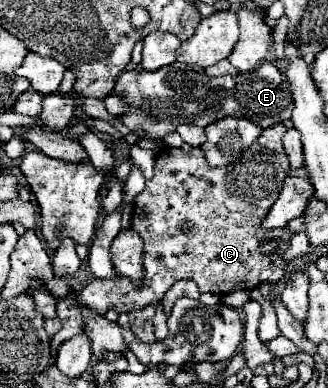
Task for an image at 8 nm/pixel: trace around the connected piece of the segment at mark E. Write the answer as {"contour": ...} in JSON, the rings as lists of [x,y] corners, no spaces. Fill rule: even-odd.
{"contour":[[[260,63],[252,71],[244,75],[240,73],[236,77],[210,77],[204,73],[202,67],[194,67],[194,71],[186,73],[178,71],[176,65],[162,67],[158,73],[144,73],[134,67],[132,71],[124,71],[118,77],[116,85],[120,85],[122,97],[130,105],[130,109],[122,115],[124,125],[130,131],[142,129],[160,139],[172,133],[178,127],[178,123],[206,127],[230,115],[246,117],[258,127],[266,129],[278,121],[290,119],[294,105],[288,79],[272,63]]]}

